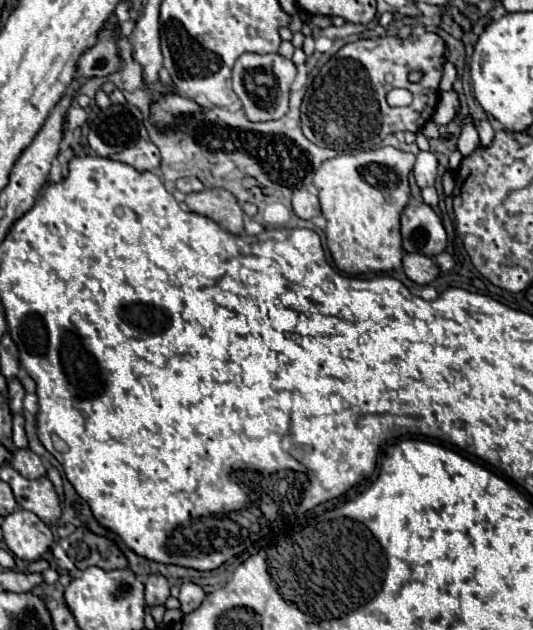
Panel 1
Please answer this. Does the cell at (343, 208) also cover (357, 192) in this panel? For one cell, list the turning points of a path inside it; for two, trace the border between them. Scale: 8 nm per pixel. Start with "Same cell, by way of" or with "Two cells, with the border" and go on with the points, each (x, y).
Same cell, by way of (351, 204)

